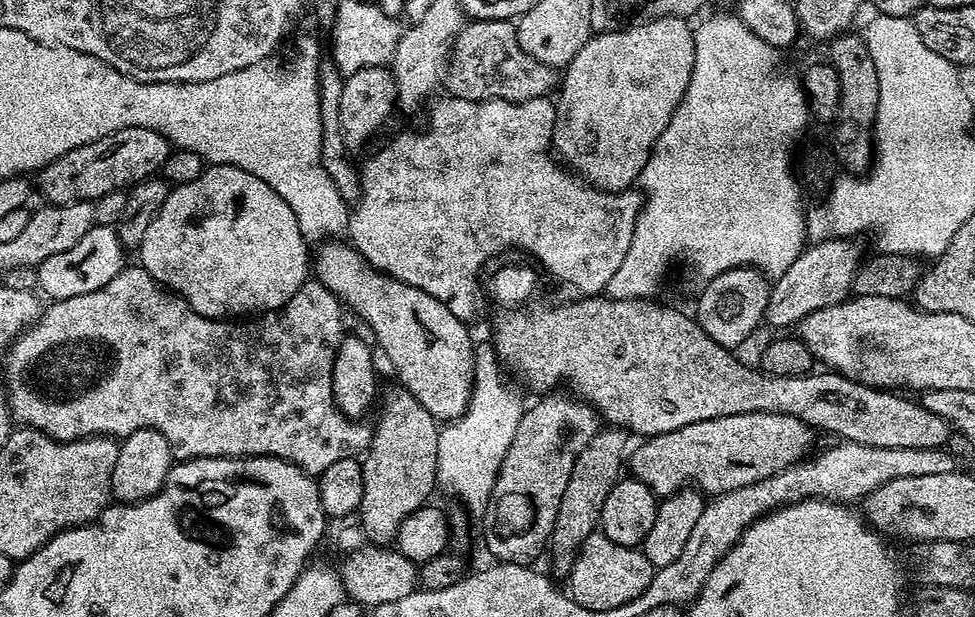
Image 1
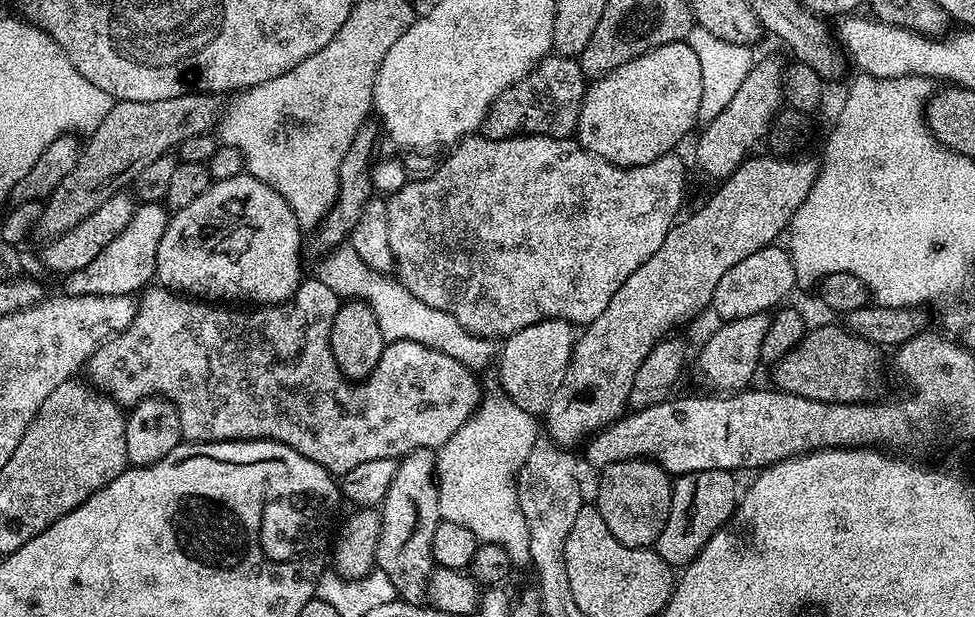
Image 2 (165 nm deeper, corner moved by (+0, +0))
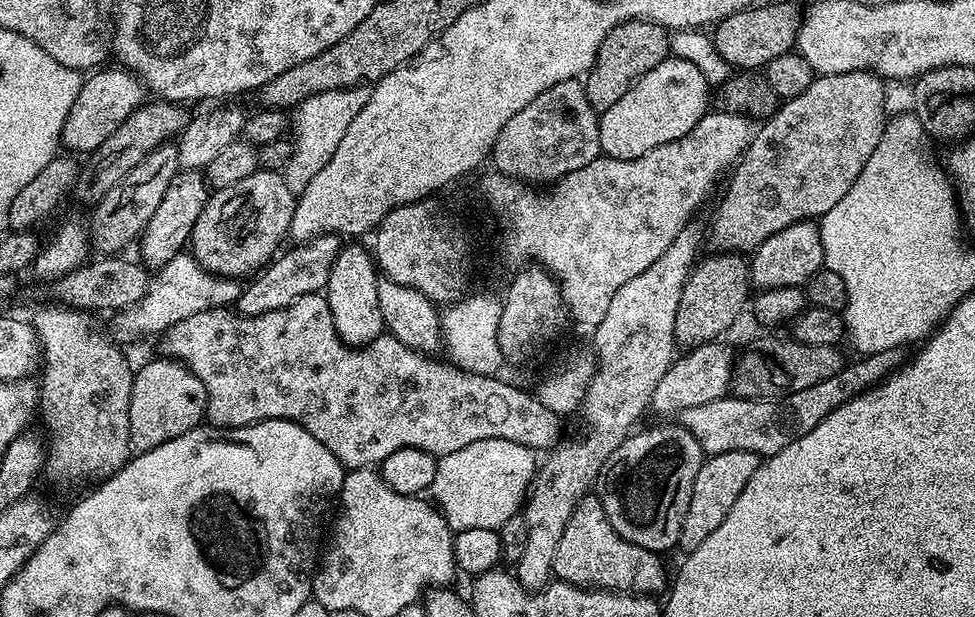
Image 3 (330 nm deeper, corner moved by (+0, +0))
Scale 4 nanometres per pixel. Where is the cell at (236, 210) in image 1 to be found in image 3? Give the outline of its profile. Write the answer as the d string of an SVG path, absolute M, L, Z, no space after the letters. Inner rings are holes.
M258 170L250 178L234 182L234 186L215 189L202 214L198 214L198 222L194 222L190 255L215 276L251 277L277 255L279 244L288 236L296 196L279 171L264 171Z

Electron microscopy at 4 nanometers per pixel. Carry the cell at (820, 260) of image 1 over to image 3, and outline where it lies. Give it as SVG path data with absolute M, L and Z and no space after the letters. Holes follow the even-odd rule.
M705 342L697 344L686 356L673 359L672 365L662 374L662 382L654 386L650 405L651 411L678 414L690 406L706 406L706 402L722 400L729 395L732 386L734 352L724 342Z

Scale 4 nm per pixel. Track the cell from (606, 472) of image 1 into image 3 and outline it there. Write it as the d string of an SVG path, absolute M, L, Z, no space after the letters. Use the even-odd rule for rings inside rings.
M720 250L715 253L717 256L708 256L699 261L693 267L688 281L682 286L682 298L678 302L678 314L674 322L677 341L689 340L689 345L695 346L705 342L715 341L736 319L740 316L740 311L745 311L750 300L750 264L743 255L731 250Z

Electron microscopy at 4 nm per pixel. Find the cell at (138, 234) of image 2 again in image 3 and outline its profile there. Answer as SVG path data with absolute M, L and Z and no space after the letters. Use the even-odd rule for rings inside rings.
M181 170L176 173L161 204L158 205L158 210L154 210L154 218L150 218L138 240L140 252L144 255L143 263L149 269L160 269L166 262L170 262L170 258L185 251L186 245L192 239L194 222L198 222L198 214L202 214L209 195L210 185L203 171Z

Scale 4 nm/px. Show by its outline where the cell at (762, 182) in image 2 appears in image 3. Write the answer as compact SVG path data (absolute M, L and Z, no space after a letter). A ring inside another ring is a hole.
M854 70L846 74L817 75L798 98L783 101L777 111L759 125L761 128L755 129L743 156L727 177L728 189L720 200L716 225L710 228L710 240L717 244L715 247L748 254L766 242L766 238L778 234L778 230L786 230L786 226L794 222L815 221L834 210L834 206L846 198L846 190L854 186L858 174L862 174L862 166L866 166L882 138L886 123L884 87L885 81L875 72Z

